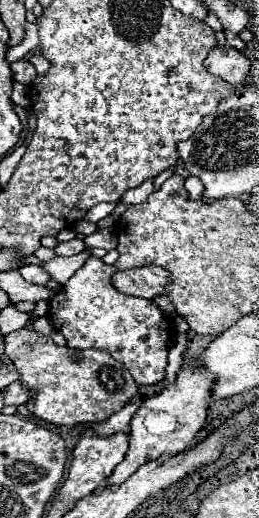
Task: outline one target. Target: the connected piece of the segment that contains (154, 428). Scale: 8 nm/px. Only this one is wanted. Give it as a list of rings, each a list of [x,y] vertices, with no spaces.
[[[181,368],[173,386],[165,388],[153,398],[147,398],[131,420],[131,442],[129,452],[123,462],[105,480],[107,486],[125,482],[143,462],[155,460],[163,454],[181,454],[197,432],[203,428],[207,418],[207,406],[211,400],[211,380],[213,376],[201,368]]]

